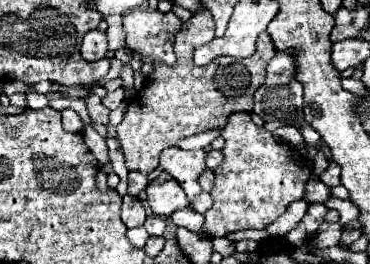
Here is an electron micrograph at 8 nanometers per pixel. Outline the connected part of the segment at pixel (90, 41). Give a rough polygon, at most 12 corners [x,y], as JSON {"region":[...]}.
{"region":[[88,31],[80,53],[90,63],[108,51],[104,33]]}

